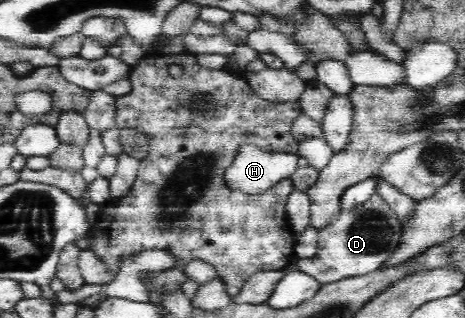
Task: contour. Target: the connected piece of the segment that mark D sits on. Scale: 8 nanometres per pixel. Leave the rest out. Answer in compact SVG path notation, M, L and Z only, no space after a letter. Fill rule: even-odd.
M379 194L372 195L369 201L353 207L353 209L339 209L339 213L320 229L318 233L317 254L310 259L297 259L297 270L307 273L319 284L331 284L343 279L361 276L379 270L397 249L401 239L403 223L395 216L393 208Z

